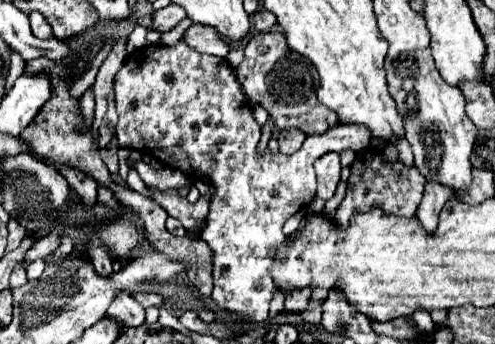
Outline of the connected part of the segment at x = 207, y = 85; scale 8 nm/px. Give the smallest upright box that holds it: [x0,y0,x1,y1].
[113,38,371,322]

